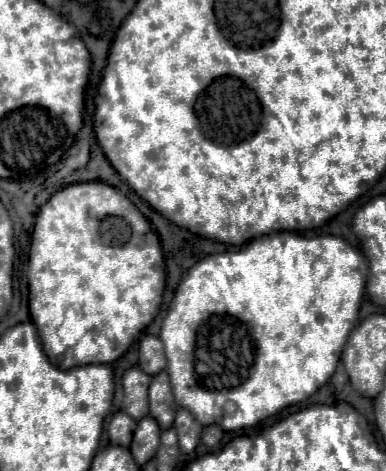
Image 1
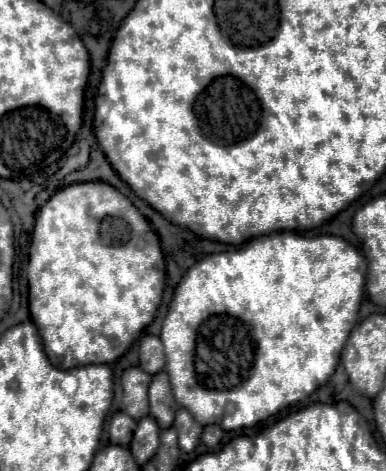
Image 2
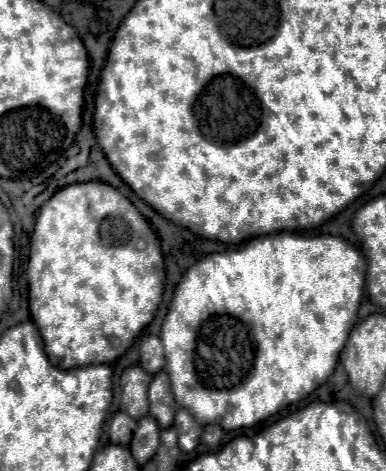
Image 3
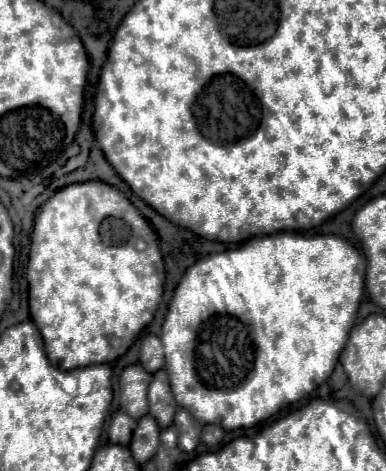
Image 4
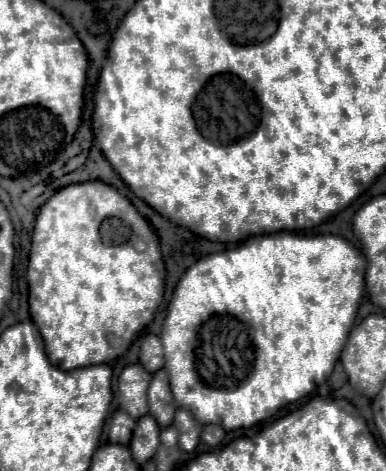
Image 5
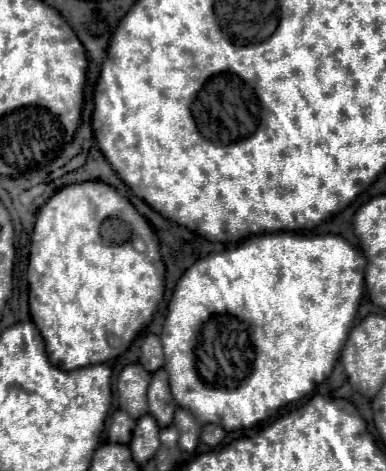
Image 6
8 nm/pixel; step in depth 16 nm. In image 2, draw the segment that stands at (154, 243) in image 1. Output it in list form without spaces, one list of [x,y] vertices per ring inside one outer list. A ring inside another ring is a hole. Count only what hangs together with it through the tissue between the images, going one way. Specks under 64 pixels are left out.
[[[82,182],[82,184],[70,184],[62,190],[58,190],[38,212],[36,226],[31,236],[30,262],[28,262],[28,284],[30,284],[30,316],[36,324],[42,342],[44,352],[48,360],[62,370],[70,370],[76,366],[88,366],[88,364],[110,364],[116,358],[120,358],[136,340],[136,336],[154,320],[154,314],[162,302],[162,292],[165,287],[165,266],[160,250],[160,240],[156,232],[150,228],[148,220],[136,210],[136,206],[120,194],[114,186],[106,182]]]

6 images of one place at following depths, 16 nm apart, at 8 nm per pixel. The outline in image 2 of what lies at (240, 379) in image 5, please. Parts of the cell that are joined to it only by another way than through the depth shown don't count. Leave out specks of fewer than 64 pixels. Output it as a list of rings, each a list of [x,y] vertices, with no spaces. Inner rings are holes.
[[[282,234],[282,236],[266,236],[266,238],[256,238],[246,242],[244,246],[220,254],[210,254],[196,262],[188,272],[182,276],[180,284],[174,290],[174,298],[170,302],[170,312],[162,324],[160,340],[164,344],[166,352],[166,372],[170,376],[172,392],[176,398],[176,404],[186,408],[200,424],[220,424],[224,430],[238,430],[246,426],[254,426],[268,416],[276,414],[278,410],[300,402],[308,398],[320,384],[324,384],[340,358],[340,352],[348,340],[350,328],[356,322],[358,316],[358,306],[360,298],[364,294],[364,280],[366,280],[366,258],[350,246],[346,240],[338,236],[316,236],[316,238],[306,238],[300,234]]]

